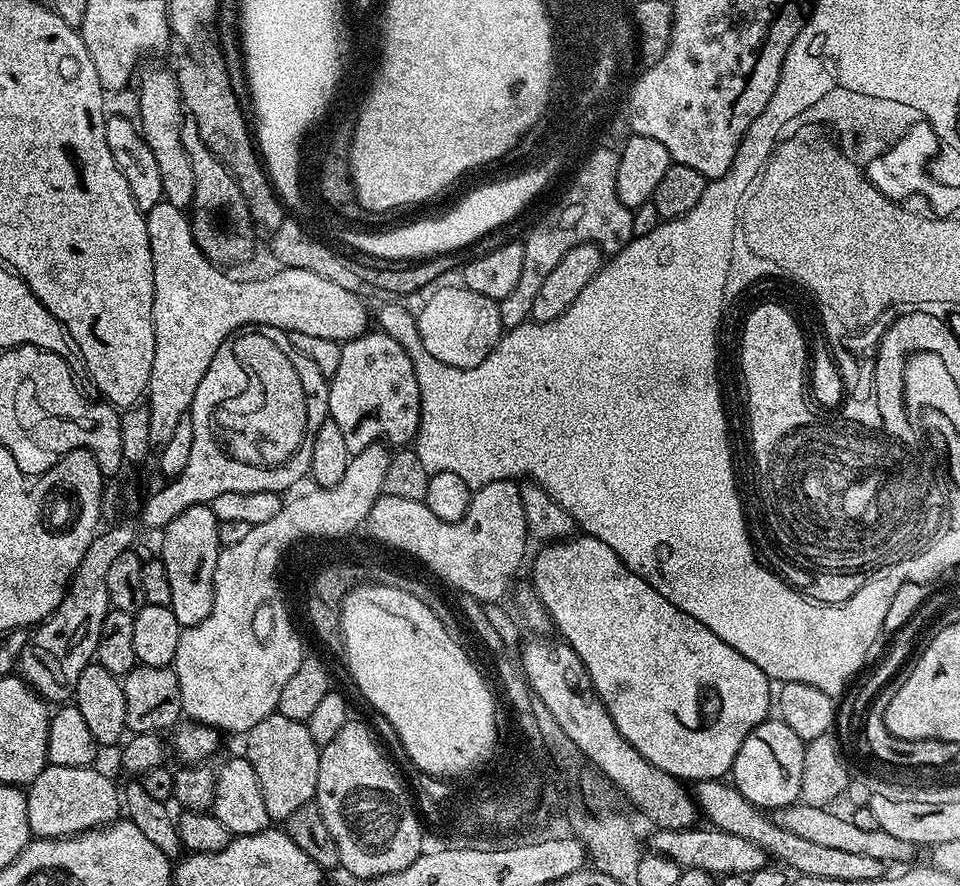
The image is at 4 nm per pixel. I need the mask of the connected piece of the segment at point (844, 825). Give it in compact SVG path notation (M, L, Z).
M797 802L785 808L775 809L771 813L770 819L779 828L788 830L790 834L796 834L798 838L806 838L810 842L827 848L846 850L853 854L867 854L870 858L878 858L885 862L893 860L894 863L900 864L918 852L915 844L902 842L902 838L894 838L894 834L886 834L880 828L878 830L861 830L860 827L854 826L854 822L847 815L839 816L838 813L832 811L836 810Z

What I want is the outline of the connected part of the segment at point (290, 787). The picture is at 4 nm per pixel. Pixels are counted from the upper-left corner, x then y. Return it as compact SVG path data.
M273 714L262 718L262 722L250 729L243 740L242 752L250 766L254 766L254 774L258 774L258 786L262 786L262 802L266 802L269 821L288 820L298 806L315 801L320 748L314 738L310 738L305 721Z

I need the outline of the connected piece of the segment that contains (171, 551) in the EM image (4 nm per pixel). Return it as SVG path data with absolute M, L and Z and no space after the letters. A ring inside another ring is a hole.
M195 504L174 517L162 530L158 558L166 566L170 602L181 629L198 626L214 606L214 570L220 557L220 526L208 504Z

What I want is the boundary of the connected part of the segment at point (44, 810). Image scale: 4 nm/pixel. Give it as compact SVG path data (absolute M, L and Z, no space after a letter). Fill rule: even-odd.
M49 764L34 778L34 782L27 785L28 821L33 837L42 840L56 840L59 836L77 836L79 832L88 832L91 828L102 828L111 824L122 812L122 792L104 772L99 772L96 766L83 768L82 766L58 766Z

